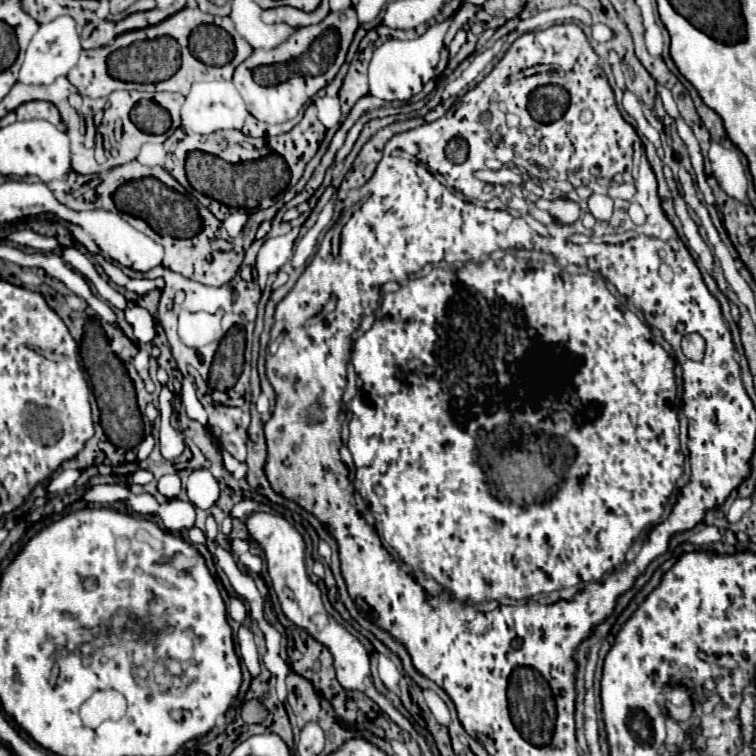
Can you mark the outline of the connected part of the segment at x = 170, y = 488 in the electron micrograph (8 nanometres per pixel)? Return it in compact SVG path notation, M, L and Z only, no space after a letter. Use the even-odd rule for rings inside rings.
M172 473L172 475L164 475L164 477L158 479L158 491L160 491L162 495L166 495L168 499L178 497L178 493L181 492L181 489L181 480L176 473Z

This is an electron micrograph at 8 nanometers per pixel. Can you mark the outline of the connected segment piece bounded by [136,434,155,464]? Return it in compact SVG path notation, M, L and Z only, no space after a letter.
M151 434L145 435L143 441L137 448L137 459L136 462L139 464L143 460L147 459L152 452L155 445L155 440Z

